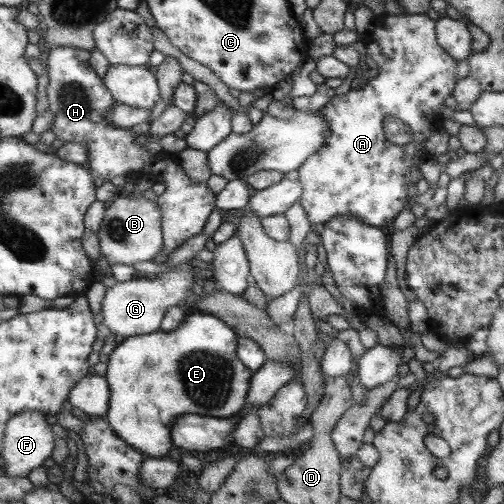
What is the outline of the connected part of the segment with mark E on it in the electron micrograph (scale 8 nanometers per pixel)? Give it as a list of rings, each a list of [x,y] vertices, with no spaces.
[[[199,312],[185,316],[185,319],[179,323],[179,326],[172,331],[163,332],[157,330],[149,334],[128,336],[119,344],[116,344],[114,348],[111,354],[105,359],[106,371],[103,377],[109,388],[109,402],[104,417],[107,419],[107,426],[113,429],[113,433],[117,437],[121,437],[123,442],[147,457],[165,457],[172,444],[179,448],[185,448],[185,450],[192,450],[195,453],[215,450],[216,448],[225,446],[225,444],[231,444],[231,433],[235,429],[235,422],[230,416],[239,412],[241,408],[255,407],[255,405],[262,405],[267,402],[293,376],[293,369],[291,369],[291,365],[288,362],[274,362],[273,360],[266,360],[254,373],[247,370],[245,365],[237,359],[237,335],[232,327],[225,324],[221,319],[211,316],[211,314],[199,314]]]

